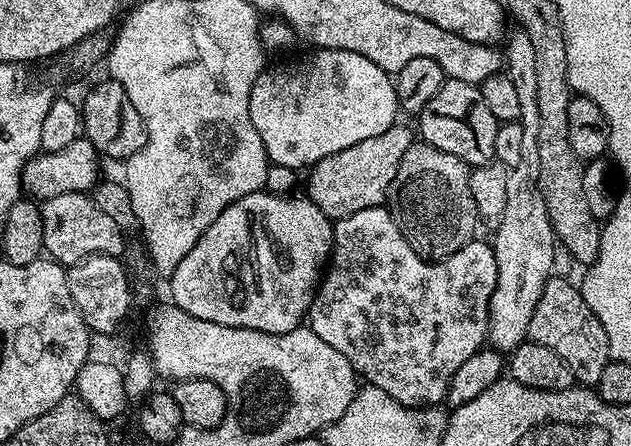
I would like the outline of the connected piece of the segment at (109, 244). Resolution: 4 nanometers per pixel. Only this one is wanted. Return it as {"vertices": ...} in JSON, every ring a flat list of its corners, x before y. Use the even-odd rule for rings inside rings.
{"vertices":[[78,191,62,193,55,195,53,199,43,200,42,210,44,213,44,250,57,263,71,265,91,255,123,256,125,228,116,225,109,214,102,213,102,209,96,204,95,198]]}

